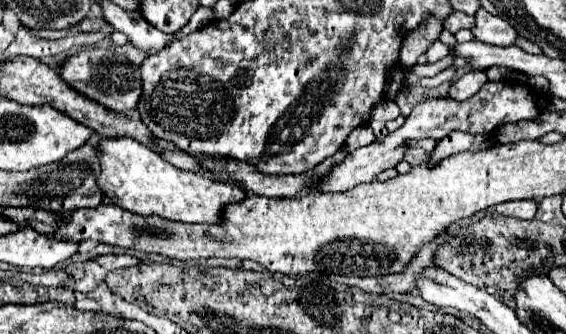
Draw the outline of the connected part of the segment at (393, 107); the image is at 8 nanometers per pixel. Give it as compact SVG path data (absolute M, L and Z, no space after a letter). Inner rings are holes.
M382 101L380 105L376 105L372 117L370 117L370 127L374 129L374 135L376 139L384 139L388 135L388 129L386 129L386 123L390 119L396 119L400 117L400 109L394 101Z

